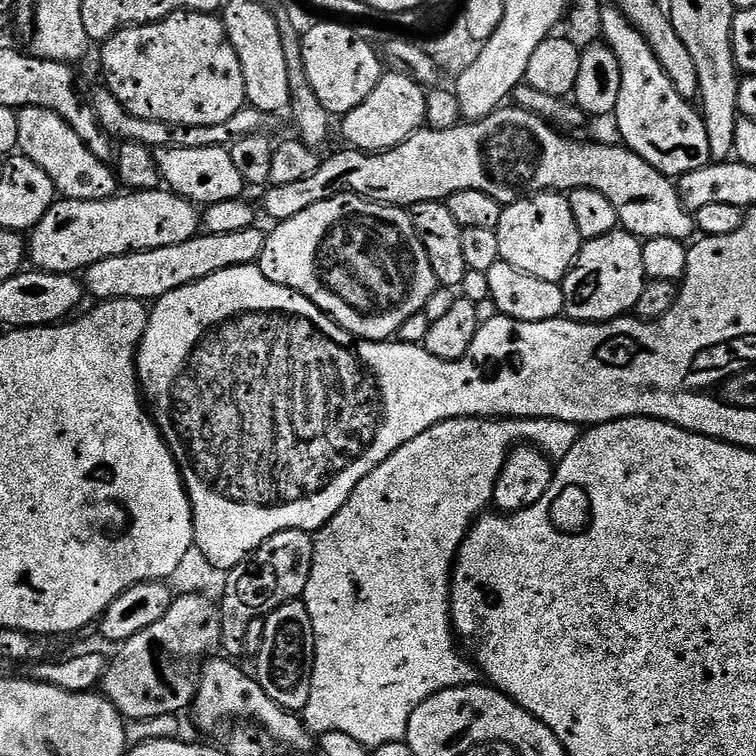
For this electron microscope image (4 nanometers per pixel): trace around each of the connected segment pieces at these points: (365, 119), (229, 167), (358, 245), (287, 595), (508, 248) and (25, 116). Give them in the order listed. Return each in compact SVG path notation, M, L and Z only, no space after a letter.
M385 71L378 86L370 90L370 98L342 117L344 140L348 143L345 145L358 152L385 152L387 148L406 142L406 138L425 127L427 97L425 85L414 82L401 72Z
M162 148L156 152L163 183L177 196L191 200L197 206L207 206L239 200L245 195L246 185L238 166L234 166L231 151L226 148Z
M345 194L330 198L326 202L318 202L314 206L310 206L310 210L302 210L302 214L294 214L294 218L279 221L273 228L276 229L273 232L269 231L264 237L264 249L258 261L260 272L266 278L270 278L270 282L274 282L278 286L286 286L290 290L302 294L310 302L314 302L314 306L318 306L318 310L326 313L338 327L345 328L357 340L391 341L399 333L402 322L406 322L406 318L414 318L414 314L424 311L430 294L434 294L434 290L438 286L434 266L430 266L430 258L426 254L426 246L422 246L422 242L414 230L412 217L403 207L375 204L373 200L367 200L364 196Z
M291 528L270 537L248 559L227 573L228 585L224 588L224 601L219 601L222 634L222 652L228 658L240 658L246 651L246 634L250 622L269 616L275 608L281 608L292 600L300 600L310 578L314 540L307 532Z
M537 192L529 194L504 208L502 218L495 230L498 238L500 259L514 266L514 270L522 270L526 274L534 274L534 278L542 278L545 282L560 284L575 264L580 245L578 226L574 226L574 214L570 214L570 202L567 195L559 192Z
M45 108L19 109L18 148L26 158L30 158L30 162L42 166L42 170L46 170L46 174L50 174L56 191L61 197L70 200L111 200L113 196L117 195L117 173L113 169L111 172L105 161L94 158L94 154L90 154L90 150L84 145L82 138L78 138L76 131L65 120L58 118L58 114L54 114L50 110Z

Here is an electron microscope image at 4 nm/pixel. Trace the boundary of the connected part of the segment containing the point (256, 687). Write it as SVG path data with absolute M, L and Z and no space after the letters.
M208 658L203 661L204 669L198 672L196 682L196 696L192 699L190 715L196 719L196 724L204 732L212 732L223 720L236 720L232 722L251 722L259 726L273 741L285 744L288 748L297 748L304 752L308 747L313 747L314 740L304 721L297 713L287 712L262 686L257 682L255 675L243 672L239 663L228 658Z

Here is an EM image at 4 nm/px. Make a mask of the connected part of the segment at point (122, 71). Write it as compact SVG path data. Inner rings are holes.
M191 10L175 12L153 24L123 28L103 41L101 48L104 48L100 52L100 64L105 72L103 83L126 111L138 118L182 126L218 126L218 122L226 122L226 118L246 107L248 95L242 78L242 62L234 54L234 46L219 15Z

